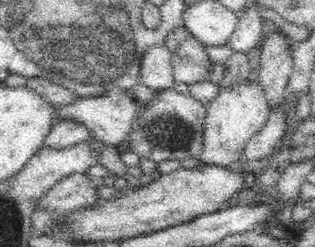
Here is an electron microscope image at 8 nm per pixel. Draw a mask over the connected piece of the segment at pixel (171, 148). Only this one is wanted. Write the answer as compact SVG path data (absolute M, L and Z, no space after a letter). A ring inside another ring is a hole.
M174 85L155 89L151 98L132 116L121 141L123 151L160 163L166 159L197 157L201 150L205 105L192 95L180 93Z

